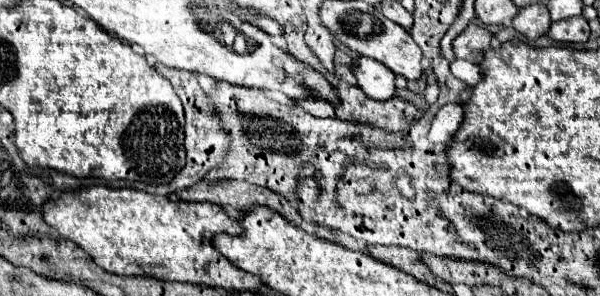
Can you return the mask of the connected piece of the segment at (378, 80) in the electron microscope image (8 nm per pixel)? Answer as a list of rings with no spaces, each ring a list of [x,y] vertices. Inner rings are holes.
[[[358,57],[352,63],[352,71],[358,79],[358,85],[366,95],[378,101],[386,101],[396,95],[396,75],[382,63],[366,57]]]

